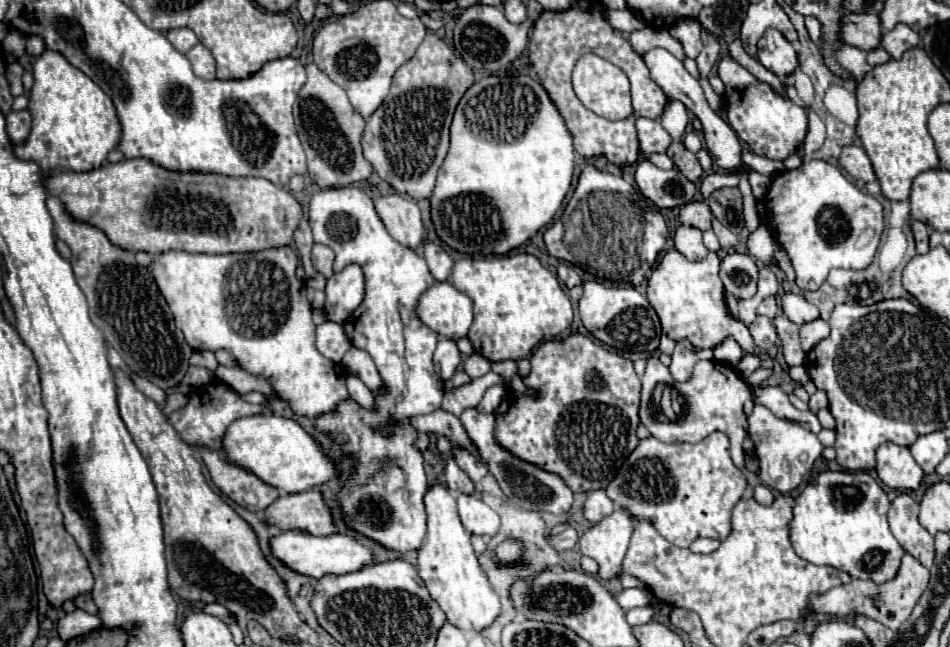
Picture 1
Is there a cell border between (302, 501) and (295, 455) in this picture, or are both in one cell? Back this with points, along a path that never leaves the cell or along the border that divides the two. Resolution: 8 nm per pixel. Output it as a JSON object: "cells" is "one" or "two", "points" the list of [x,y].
{"cells":"two","points":[[280,493],[297,493],[304,492],[305,490],[312,490],[314,488],[318,488]]}

